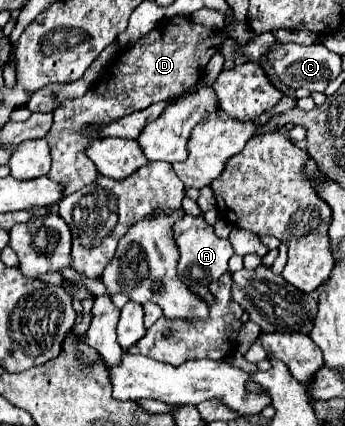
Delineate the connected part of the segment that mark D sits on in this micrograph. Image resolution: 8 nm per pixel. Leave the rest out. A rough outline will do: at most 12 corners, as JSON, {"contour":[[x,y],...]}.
{"contour":[[190,16],[162,20],[118,52],[82,98],[54,110],[48,176],[64,194],[98,172],[88,124],[184,94],[216,52],[260,60]]}

